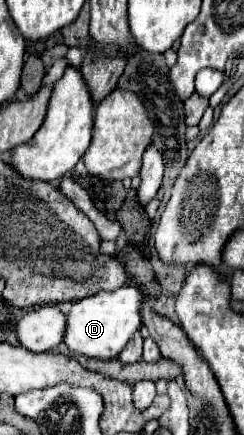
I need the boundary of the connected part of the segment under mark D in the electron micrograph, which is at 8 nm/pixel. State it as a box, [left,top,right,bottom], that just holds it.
[64,284,144,360]

